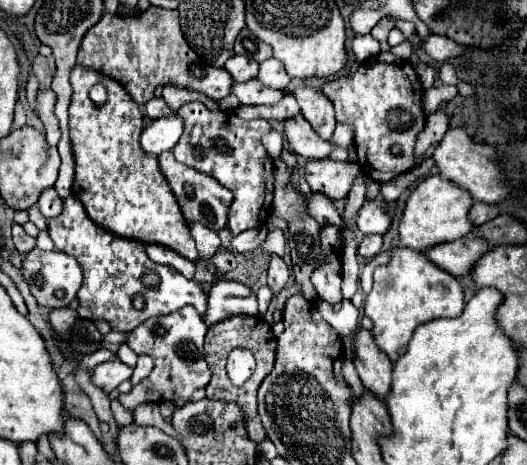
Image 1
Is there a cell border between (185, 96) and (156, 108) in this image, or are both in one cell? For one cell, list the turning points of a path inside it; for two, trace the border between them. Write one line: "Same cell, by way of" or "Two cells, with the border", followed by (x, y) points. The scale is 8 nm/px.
Two cells, with the border (162, 97), (166, 101), (168, 108), (171, 110), (171, 114)

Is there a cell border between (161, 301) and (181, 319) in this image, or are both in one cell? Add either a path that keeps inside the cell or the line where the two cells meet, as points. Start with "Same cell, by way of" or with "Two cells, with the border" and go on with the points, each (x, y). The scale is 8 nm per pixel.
Two cells, with the border (134, 330), (150, 318), (172, 314), (172, 312), (176, 312), (176, 310), (180, 310), (180, 308), (184, 308), (187, 305), (192, 305), (203, 317)

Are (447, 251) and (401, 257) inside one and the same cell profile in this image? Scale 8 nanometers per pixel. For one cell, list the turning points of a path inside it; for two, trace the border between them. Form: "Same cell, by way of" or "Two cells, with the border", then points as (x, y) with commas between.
Two cells, with the border (421, 251), (422, 254), (428, 257), (428, 260), (432, 261), (432, 264), (445, 270), (448, 274), (460, 278)

